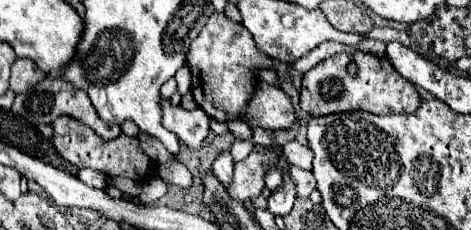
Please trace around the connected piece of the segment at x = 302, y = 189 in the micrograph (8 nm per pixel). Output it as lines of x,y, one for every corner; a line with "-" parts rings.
292,166
290,174
292,174
292,180
298,186
298,196
308,198
316,190
316,178
314,178
314,174
310,170
302,170
298,166

